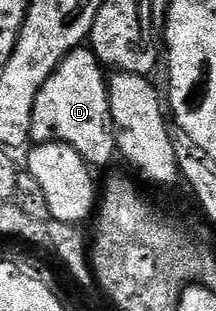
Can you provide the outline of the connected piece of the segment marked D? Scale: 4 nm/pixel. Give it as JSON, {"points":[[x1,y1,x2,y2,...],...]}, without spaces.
{"points":[[83,45,68,53,52,75,44,81,40,93,36,93,36,105,32,109,31,140,40,143,66,143,91,168,106,167,116,159,116,132,110,112,110,89,108,75,101,63,94,56,89,46]]}

